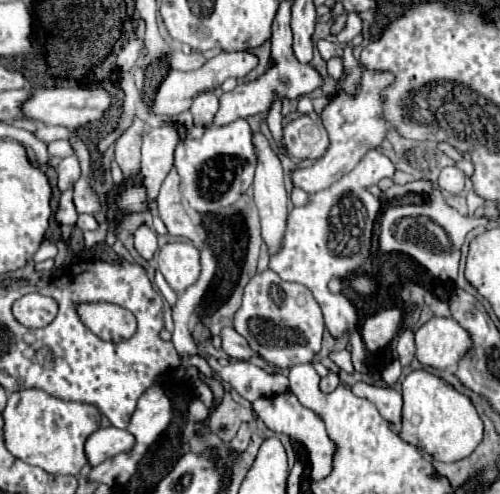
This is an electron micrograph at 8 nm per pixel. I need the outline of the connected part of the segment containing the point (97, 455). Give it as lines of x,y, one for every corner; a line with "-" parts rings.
101,426
85,442
87,462
93,468
119,452
131,450
133,442
135,442
135,438
127,430
121,430
115,426

